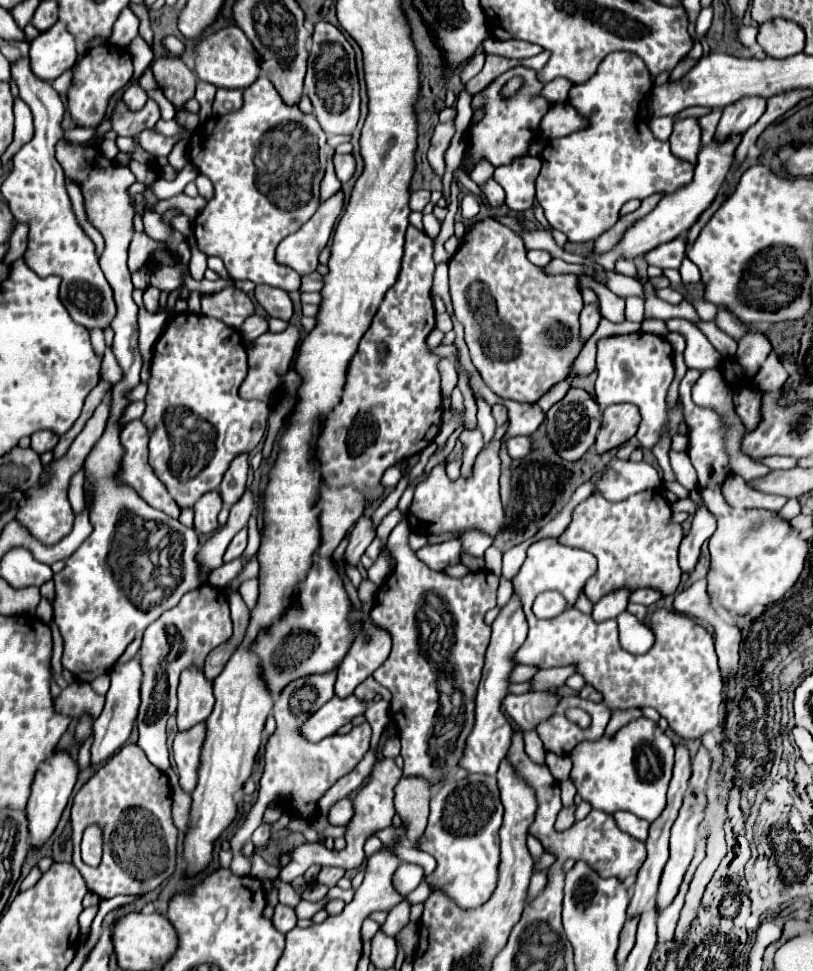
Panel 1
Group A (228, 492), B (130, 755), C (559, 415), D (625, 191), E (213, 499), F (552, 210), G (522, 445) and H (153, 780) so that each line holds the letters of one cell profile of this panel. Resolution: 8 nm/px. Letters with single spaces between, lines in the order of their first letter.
A
B H
C
D F
E
G

